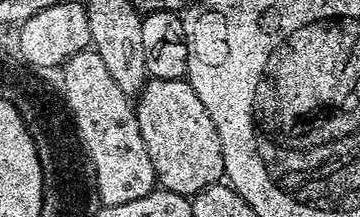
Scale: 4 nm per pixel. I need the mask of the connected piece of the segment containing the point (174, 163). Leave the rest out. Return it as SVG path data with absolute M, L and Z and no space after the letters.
M150 78L137 95L136 109L140 136L144 136L144 148L148 148L154 176L161 189L193 196L199 194L204 188L223 181L226 172L224 152L220 148L220 136L216 132L216 124L212 124L212 116L208 116L208 108L200 104L200 96L196 96L189 81L180 78L176 80Z

